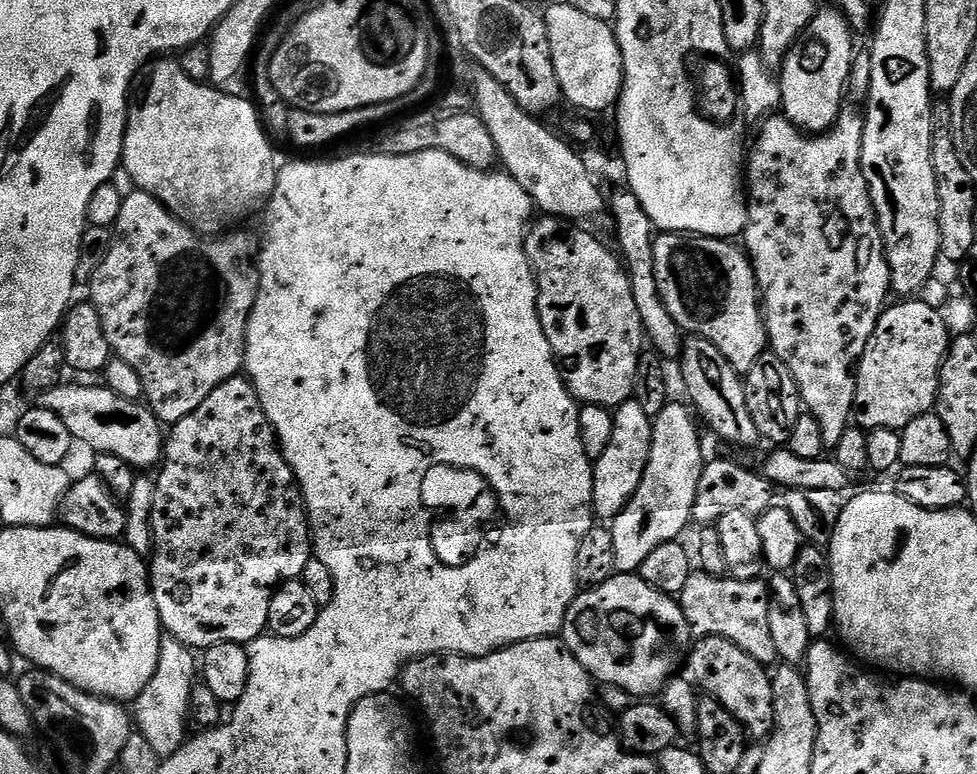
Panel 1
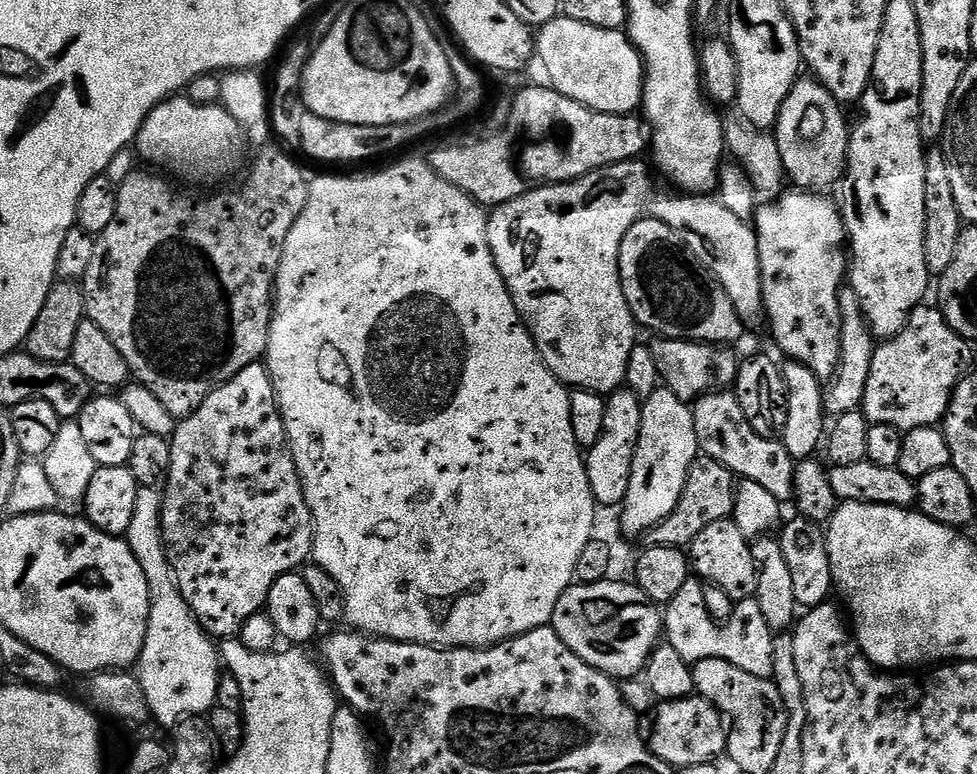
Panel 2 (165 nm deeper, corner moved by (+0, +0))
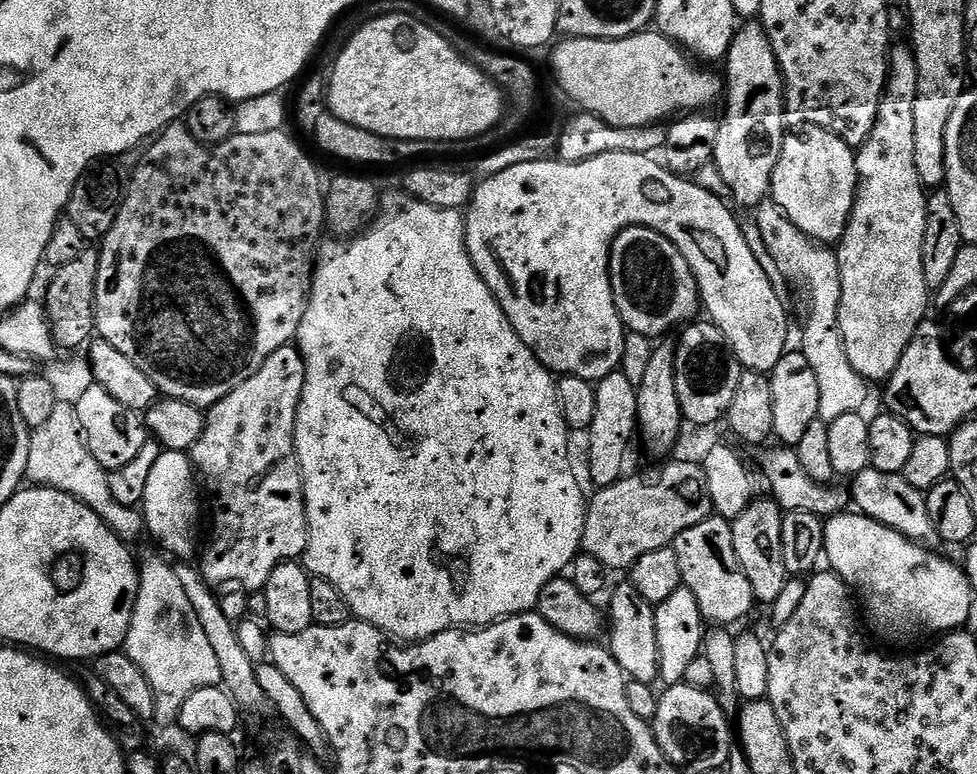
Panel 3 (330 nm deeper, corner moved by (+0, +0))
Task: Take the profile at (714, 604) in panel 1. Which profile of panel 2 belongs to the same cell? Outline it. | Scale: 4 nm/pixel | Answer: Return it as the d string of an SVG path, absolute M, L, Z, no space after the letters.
M690 578L663 609L664 636L668 645L678 650L684 661L691 665L706 658L722 658L757 678L773 679L774 629L766 622L758 602L754 598L739 601L732 616L721 622L707 612L706 602L703 601L703 588L704 584L699 579Z

